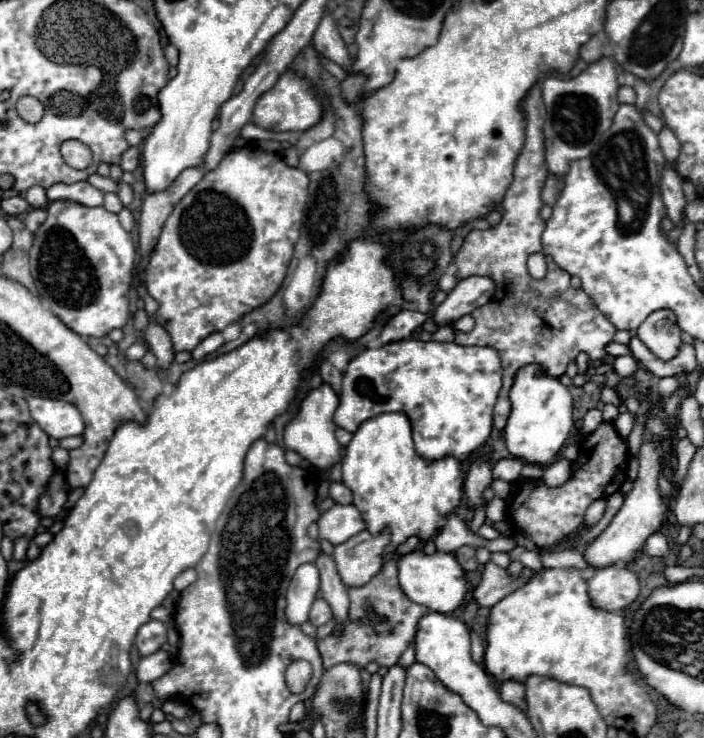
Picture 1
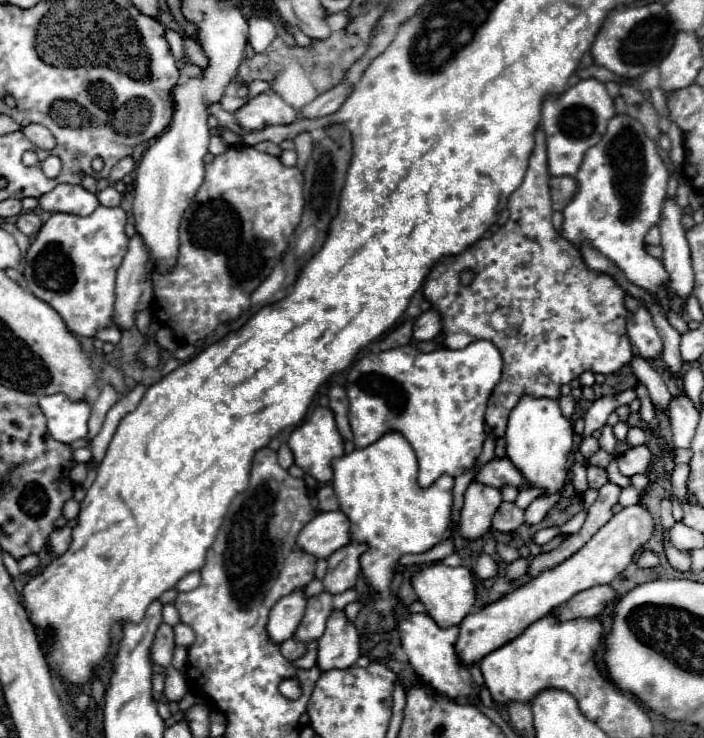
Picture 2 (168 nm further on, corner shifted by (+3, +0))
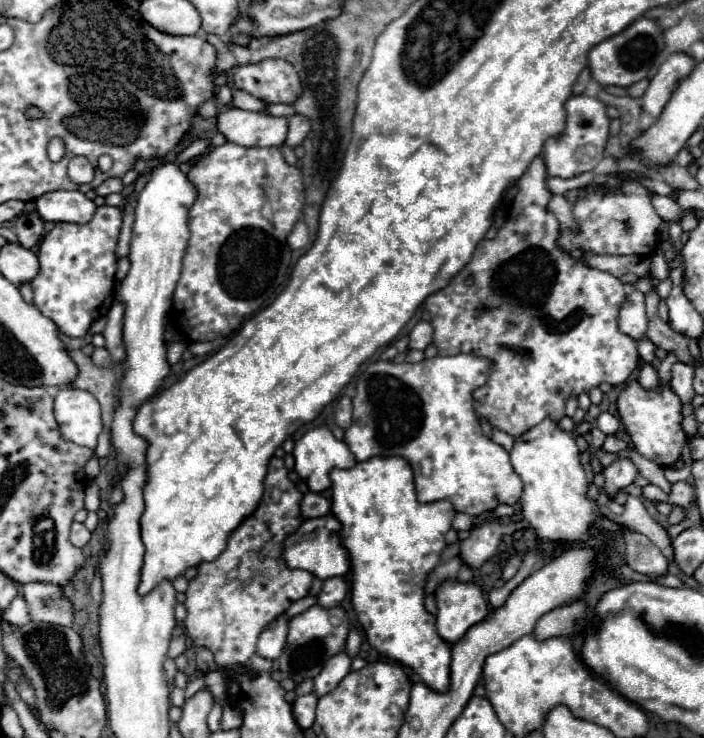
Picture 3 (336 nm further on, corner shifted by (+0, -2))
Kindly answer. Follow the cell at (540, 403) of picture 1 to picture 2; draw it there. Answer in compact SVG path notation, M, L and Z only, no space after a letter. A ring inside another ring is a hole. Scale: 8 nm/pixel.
M524 394L512 408L506 428L506 456L524 474L530 486L546 490L546 494L562 488L568 472L566 460L572 450L574 430L572 422L562 414L556 398L534 398Z

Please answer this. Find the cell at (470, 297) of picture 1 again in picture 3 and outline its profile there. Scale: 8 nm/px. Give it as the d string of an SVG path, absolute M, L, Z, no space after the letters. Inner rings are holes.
M419 322L409 334L409 348L425 350L433 340L433 328L429 322Z

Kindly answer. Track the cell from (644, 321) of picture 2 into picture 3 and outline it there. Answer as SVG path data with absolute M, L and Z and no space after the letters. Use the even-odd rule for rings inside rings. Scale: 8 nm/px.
M633 290L621 304L619 310L619 330L629 334L635 340L641 340L647 334L647 316L645 316L645 294Z

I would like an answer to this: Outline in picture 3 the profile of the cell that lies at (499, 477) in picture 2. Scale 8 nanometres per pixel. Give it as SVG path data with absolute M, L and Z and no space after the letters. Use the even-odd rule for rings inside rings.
M471 354L435 356L429 360L421 360L417 364L373 362L361 372L357 380L357 396L355 396L355 406L361 402L369 402L371 408L361 414L355 414L355 422L345 430L343 442L349 446L357 462L363 462L375 456L405 458L413 468L419 502L449 500L455 512L465 512L471 516L479 516L487 510L495 510L499 504L513 506L521 500L523 482L511 466L509 452L481 432L475 408L473 408L473 400L471 400L471 392L485 384L487 374L489 374L487 360Z

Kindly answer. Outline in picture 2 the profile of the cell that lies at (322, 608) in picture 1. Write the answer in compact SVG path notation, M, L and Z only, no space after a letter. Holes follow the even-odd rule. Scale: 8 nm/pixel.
M346 590L344 594L336 594L332 596L330 592L322 592L318 596L308 598L308 606L306 606L306 614L296 630L296 638L302 640L304 644L308 640L318 640L324 634L326 628L326 618L332 610L340 610L344 608L348 602L358 600L360 594L356 590Z

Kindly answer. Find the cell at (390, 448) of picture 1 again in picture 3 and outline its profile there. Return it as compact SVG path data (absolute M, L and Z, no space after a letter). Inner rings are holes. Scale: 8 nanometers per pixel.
M399 456L359 462L349 470L335 468L331 472L331 482L331 512L341 522L339 538L351 560L351 604L359 624L365 628L367 642L379 654L411 668L429 688L445 692L449 688L451 648L439 638L439 634L435 634L435 616L425 610L425 582L445 550L445 534L449 532L455 514L451 502L417 502L413 470L407 460Z

